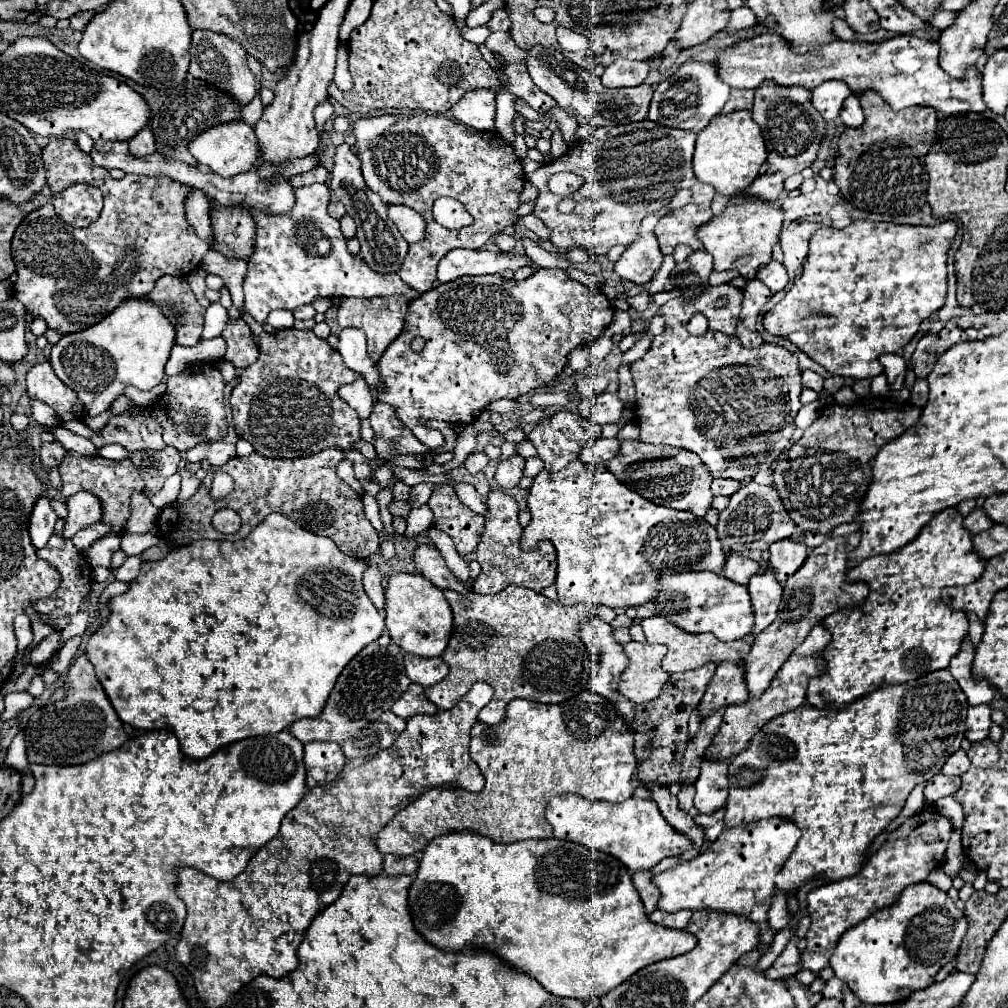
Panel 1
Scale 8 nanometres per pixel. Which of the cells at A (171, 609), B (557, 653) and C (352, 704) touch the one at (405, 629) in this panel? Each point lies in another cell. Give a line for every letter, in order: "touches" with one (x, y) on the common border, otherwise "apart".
A: touches (384, 621)
B: touches (452, 621)
C: touches (398, 646)

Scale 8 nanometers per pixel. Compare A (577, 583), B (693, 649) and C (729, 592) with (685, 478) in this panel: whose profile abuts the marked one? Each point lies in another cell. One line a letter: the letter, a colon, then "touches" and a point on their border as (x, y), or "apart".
A: touches (650, 499)
B: apart
C: apart

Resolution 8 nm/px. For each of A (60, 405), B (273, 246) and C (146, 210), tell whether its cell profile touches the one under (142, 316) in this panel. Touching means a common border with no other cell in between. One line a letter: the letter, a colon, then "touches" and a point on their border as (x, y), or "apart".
A: touches (66, 384)
B: apart
C: touches (104, 317)

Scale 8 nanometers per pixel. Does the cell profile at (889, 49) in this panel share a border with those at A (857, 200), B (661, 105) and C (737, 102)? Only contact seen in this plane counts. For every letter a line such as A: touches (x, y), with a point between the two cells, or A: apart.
A: touches (899, 109)
B: touches (720, 77)
C: touches (743, 88)

